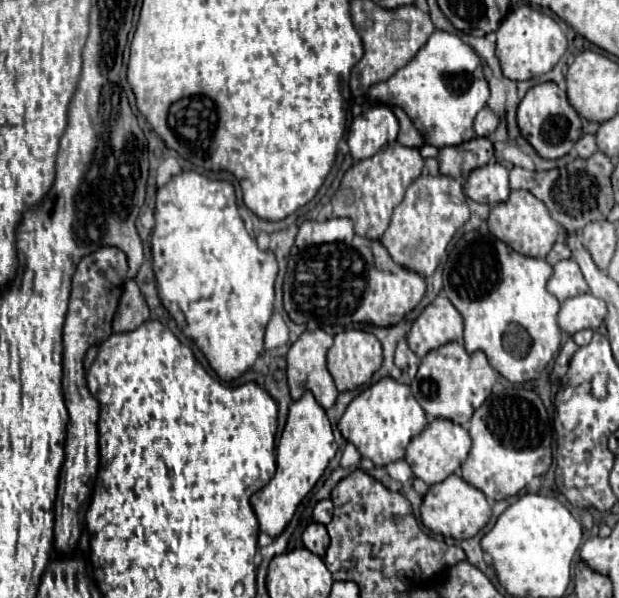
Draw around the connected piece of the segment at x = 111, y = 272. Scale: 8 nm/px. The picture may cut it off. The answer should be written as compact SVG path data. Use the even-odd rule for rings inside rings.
M103 246L83 256L73 274L69 312L63 326L63 396L69 412L69 424L67 424L67 440L65 440L65 462L61 468L57 502L55 502L55 548L63 554L71 554L77 546L99 466L99 448L97 448L99 404L95 398L91 398L87 390L83 360L89 346L101 344L111 336L111 320L123 292L125 274L127 274L127 258L115 246Z

